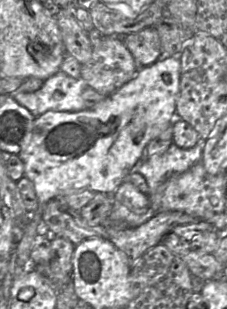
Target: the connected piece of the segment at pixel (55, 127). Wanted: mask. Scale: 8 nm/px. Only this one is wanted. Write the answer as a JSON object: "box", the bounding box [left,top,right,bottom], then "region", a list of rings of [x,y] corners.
{"box":[16,55,181,267],"region":[[[179,55],[159,58],[152,65],[140,67],[130,81],[90,108],[77,112],[47,111],[34,119],[19,156],[24,164],[24,176],[33,183],[38,198],[38,209],[25,214],[24,234],[16,244],[18,266],[32,267],[30,254],[34,238],[37,234],[48,233],[42,219],[43,207],[48,201],[82,190],[114,193],[128,174],[134,171],[134,166],[141,162],[146,145],[173,123],[181,75]]]}

